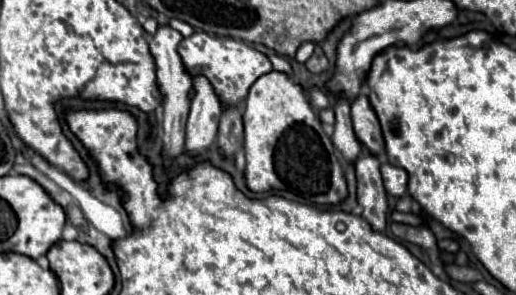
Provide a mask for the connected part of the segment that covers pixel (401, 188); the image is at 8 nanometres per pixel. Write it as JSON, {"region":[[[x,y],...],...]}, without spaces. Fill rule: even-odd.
{"region":[[[389,162],[381,164],[381,176],[383,176],[383,184],[387,194],[401,198],[407,192],[407,172],[403,168],[391,166]]]}

